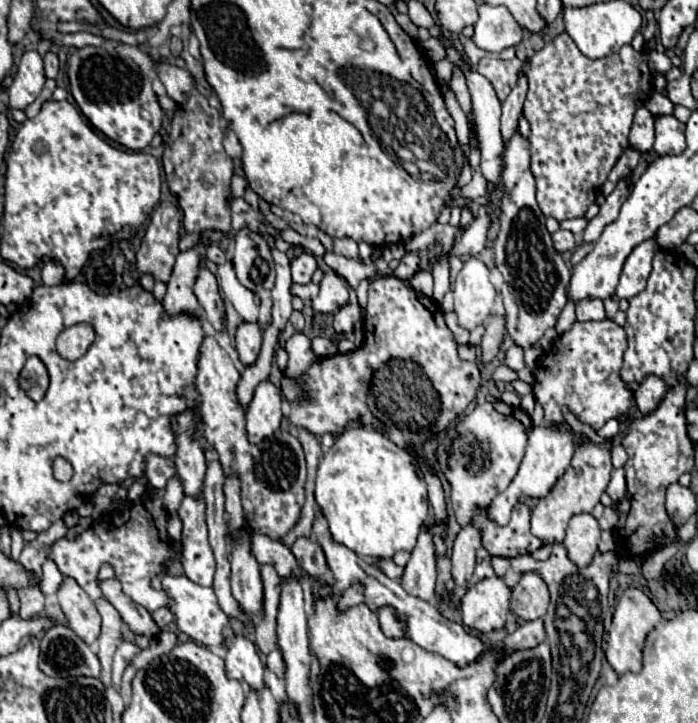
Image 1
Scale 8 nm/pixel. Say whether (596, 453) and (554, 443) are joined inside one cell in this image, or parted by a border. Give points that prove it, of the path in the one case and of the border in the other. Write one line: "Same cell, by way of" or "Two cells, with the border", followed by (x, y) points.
Two cells, with the border (540, 499), (548, 496), (552, 488), (558, 483), (558, 480), (564, 476), (575, 454), (575, 447)

